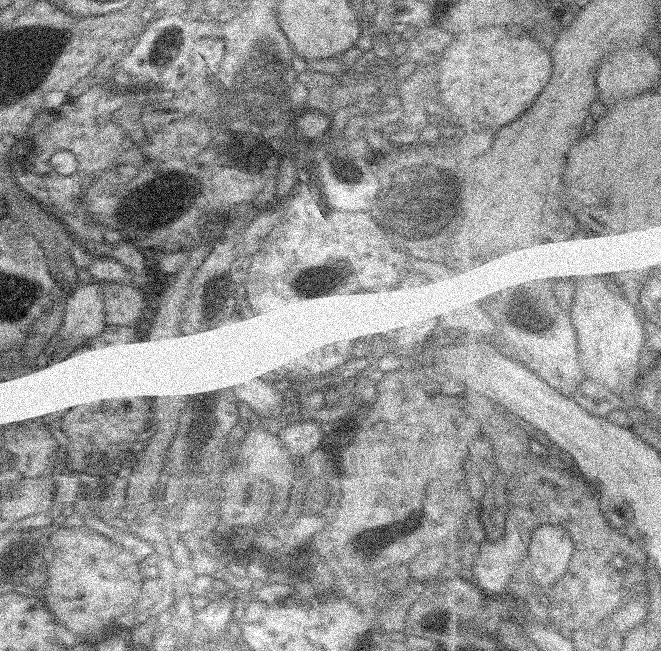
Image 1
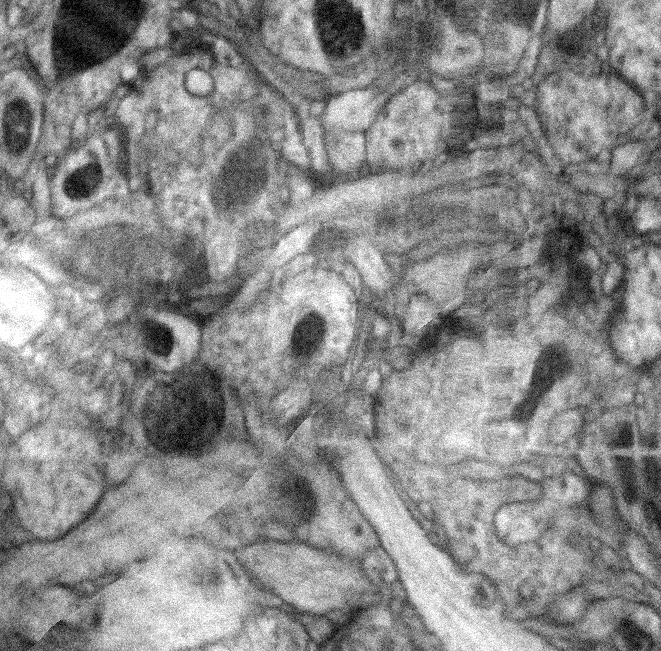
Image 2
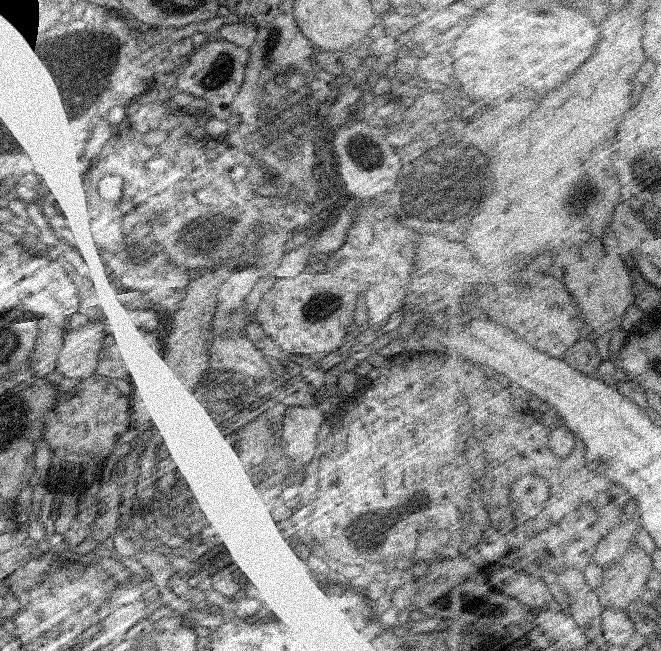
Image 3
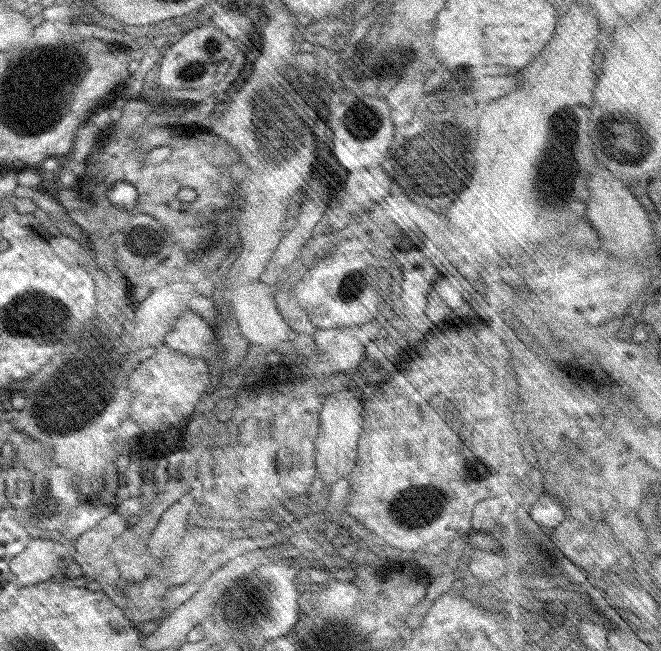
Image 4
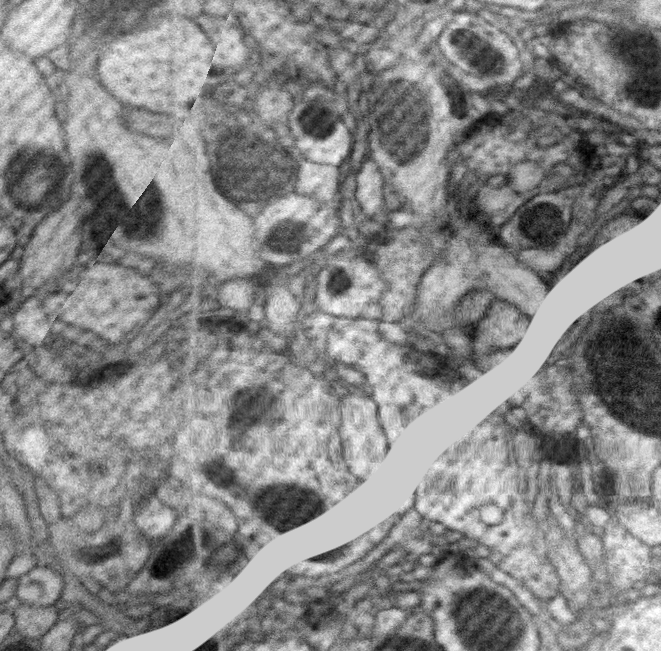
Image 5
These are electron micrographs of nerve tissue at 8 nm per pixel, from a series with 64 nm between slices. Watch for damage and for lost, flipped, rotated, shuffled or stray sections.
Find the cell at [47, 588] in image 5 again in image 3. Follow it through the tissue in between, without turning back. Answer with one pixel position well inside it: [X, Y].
[618, 628]

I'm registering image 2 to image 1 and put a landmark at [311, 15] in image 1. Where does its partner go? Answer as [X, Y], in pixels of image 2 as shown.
[14, 302]

